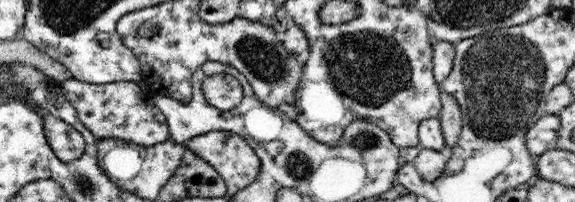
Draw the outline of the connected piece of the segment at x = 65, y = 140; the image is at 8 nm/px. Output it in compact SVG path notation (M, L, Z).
M41 108L38 109L38 114L43 120L47 144L55 152L55 156L63 163L72 163L80 159L86 144L78 131Z

